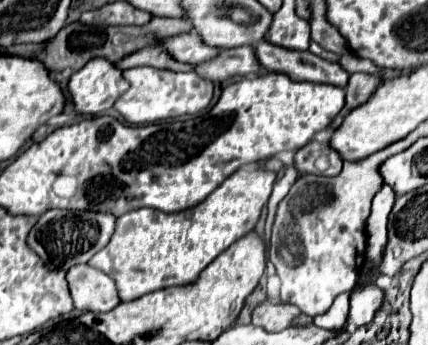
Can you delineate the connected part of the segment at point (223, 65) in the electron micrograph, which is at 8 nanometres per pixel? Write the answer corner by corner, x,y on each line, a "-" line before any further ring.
250,45
250,47
222,49
220,55
210,63
200,63
196,73
206,75
206,79
228,81
232,77
242,77
250,73
260,73
260,71
262,71
262,65
256,57
256,49

